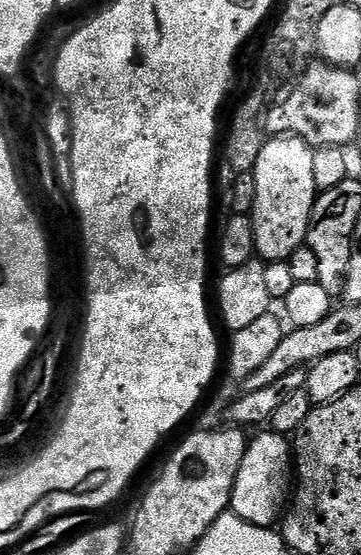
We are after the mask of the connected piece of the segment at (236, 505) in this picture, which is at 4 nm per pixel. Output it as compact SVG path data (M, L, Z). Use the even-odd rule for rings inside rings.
M267 433L258 435L256 439L253 437L249 441L246 456L242 456L242 468L238 468L238 480L234 480L230 510L250 524L272 528L281 521L282 511L290 498L294 450L285 435Z

